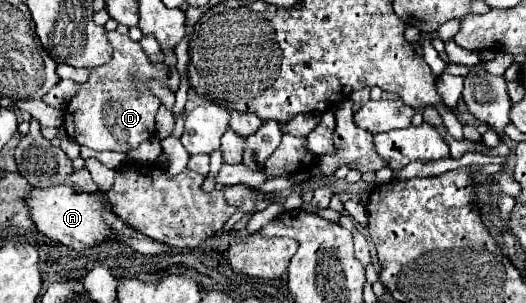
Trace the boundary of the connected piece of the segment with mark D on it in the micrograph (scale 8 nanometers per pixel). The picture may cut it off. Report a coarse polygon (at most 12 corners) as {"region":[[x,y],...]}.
{"region":[[112,30],[64,110],[72,140],[128,152],[154,136],[170,76]]}

